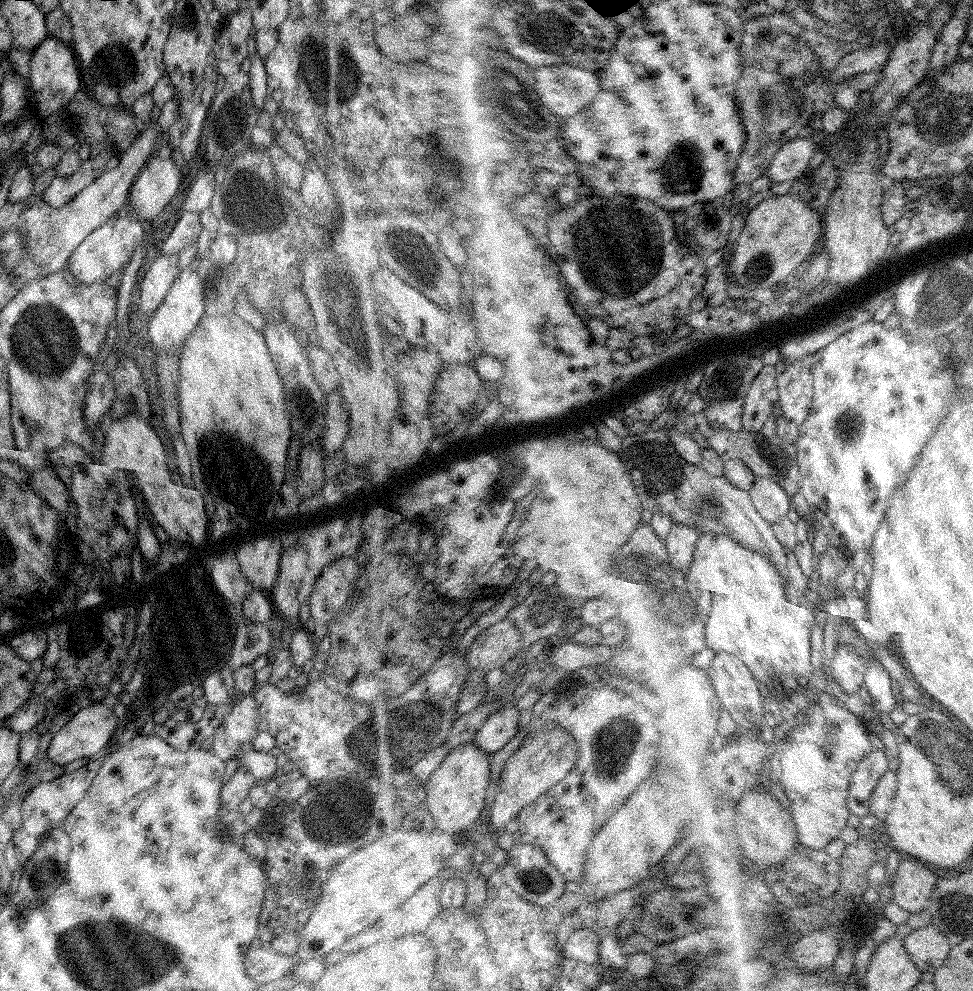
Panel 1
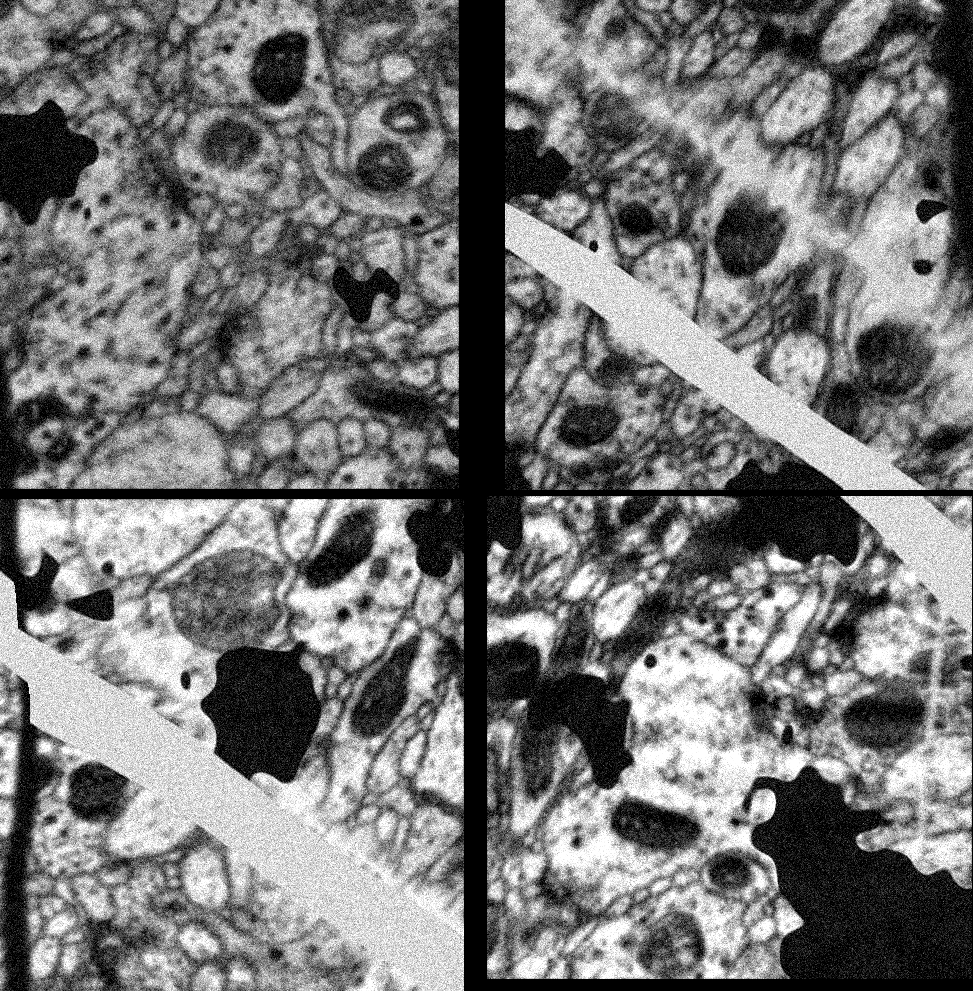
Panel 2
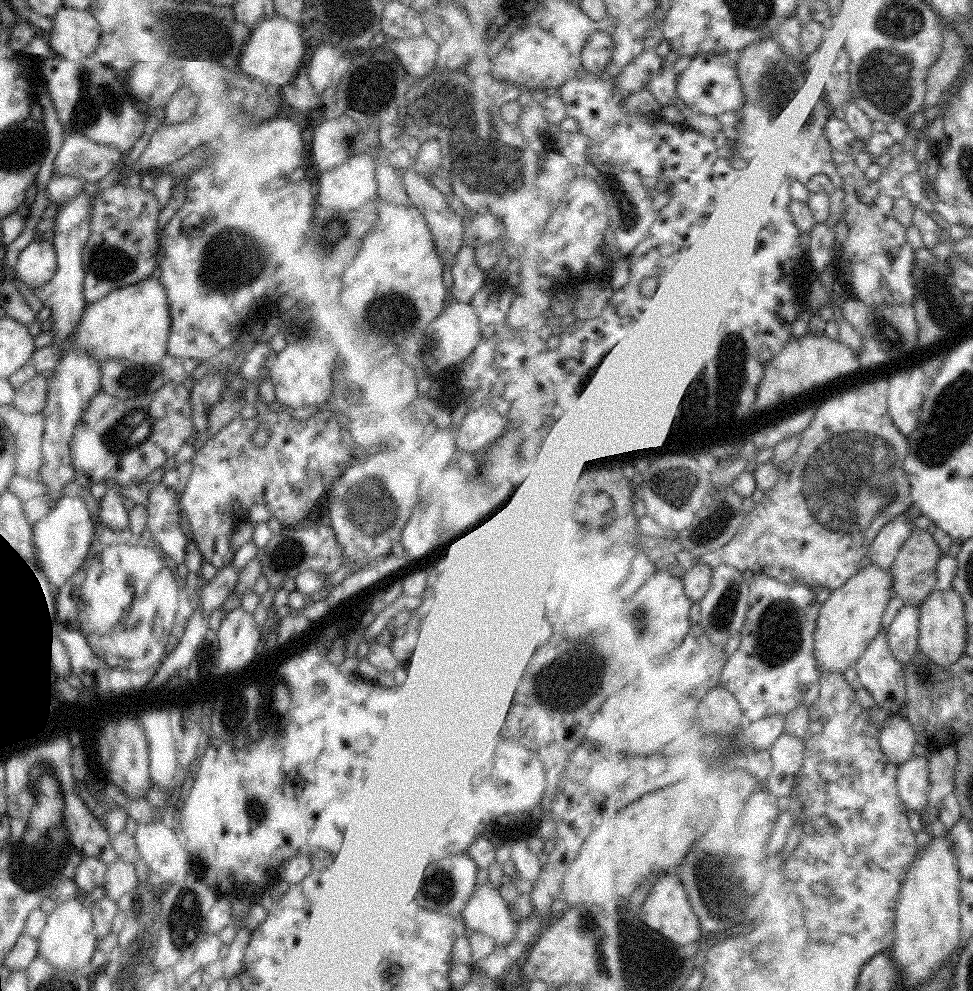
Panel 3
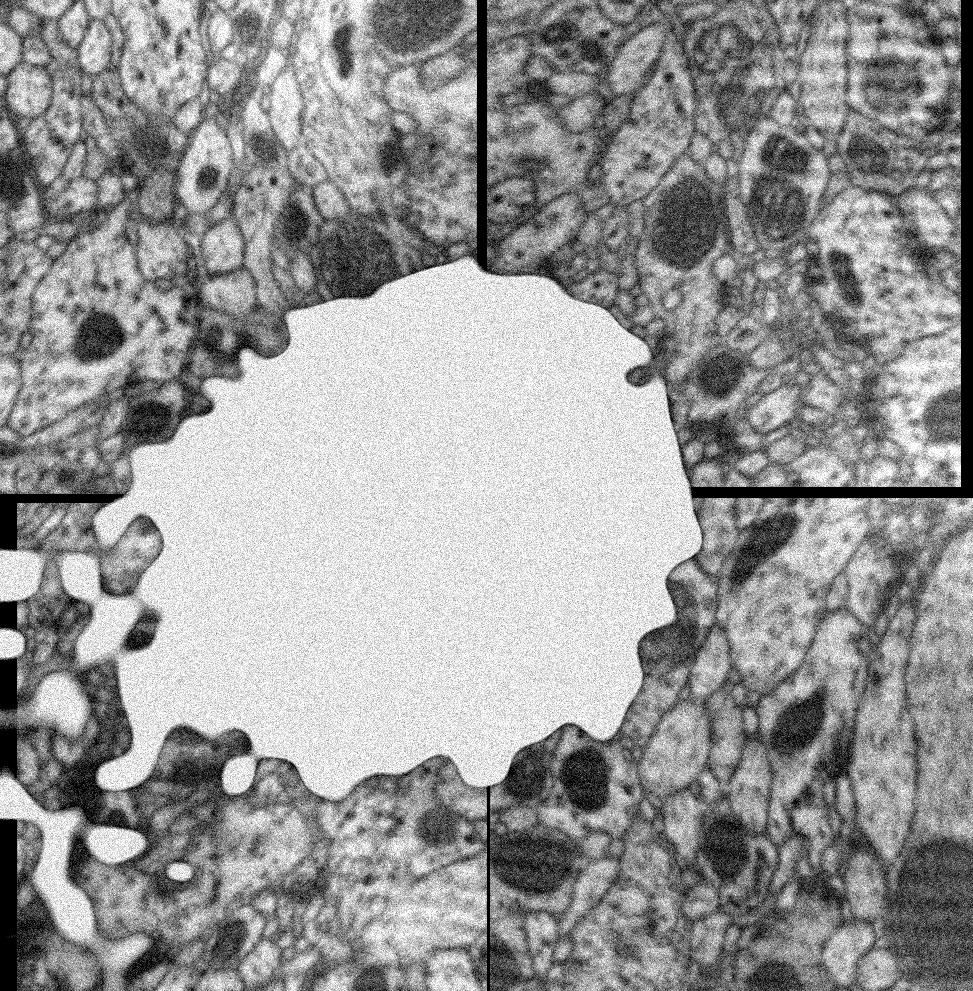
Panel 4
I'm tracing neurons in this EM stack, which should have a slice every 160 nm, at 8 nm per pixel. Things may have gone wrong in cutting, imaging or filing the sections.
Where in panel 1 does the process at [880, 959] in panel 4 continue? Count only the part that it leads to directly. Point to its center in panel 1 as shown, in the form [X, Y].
[929, 949]

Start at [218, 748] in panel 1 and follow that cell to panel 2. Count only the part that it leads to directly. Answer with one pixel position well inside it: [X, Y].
[793, 623]

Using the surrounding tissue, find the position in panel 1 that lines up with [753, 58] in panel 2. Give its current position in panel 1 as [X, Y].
[68, 194]

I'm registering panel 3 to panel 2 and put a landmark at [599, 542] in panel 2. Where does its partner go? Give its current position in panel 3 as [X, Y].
[196, 568]

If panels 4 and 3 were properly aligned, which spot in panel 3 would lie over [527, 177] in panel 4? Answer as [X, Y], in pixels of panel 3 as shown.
[606, 32]

